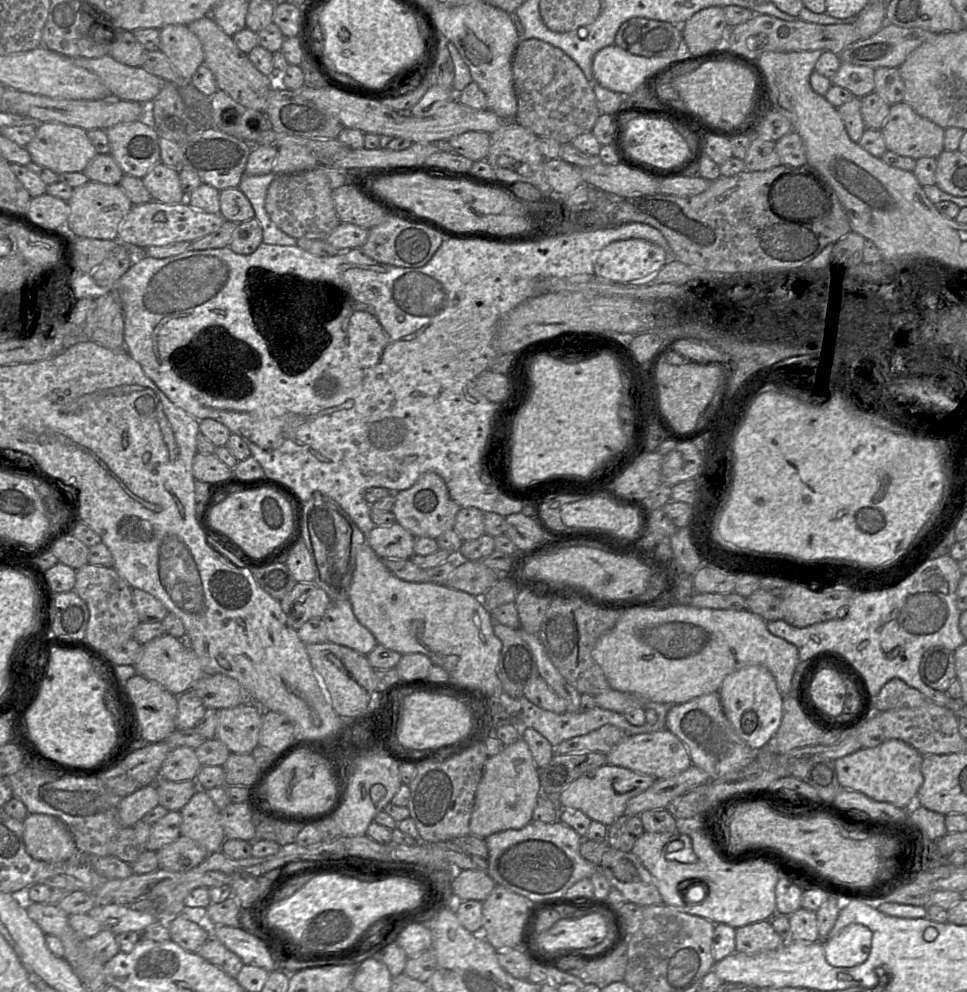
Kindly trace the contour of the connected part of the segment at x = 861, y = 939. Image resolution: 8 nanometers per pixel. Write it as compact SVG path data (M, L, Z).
M851 923L836 936L818 940L825 958L835 967L849 968L865 962L871 952L872 932L861 924Z

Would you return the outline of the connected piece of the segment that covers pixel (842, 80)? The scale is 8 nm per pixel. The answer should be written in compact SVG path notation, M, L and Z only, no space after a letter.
M843 62L831 81L832 84L846 88L854 96L861 98L875 92L874 70Z

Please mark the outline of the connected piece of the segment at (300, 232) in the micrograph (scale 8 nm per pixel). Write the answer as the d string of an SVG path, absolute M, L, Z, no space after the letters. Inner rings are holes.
M320 166L300 173L277 175L268 187L265 209L277 227L291 237L327 239L341 223L332 191L326 169Z

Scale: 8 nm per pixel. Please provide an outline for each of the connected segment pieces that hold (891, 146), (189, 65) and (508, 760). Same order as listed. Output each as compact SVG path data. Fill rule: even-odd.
M903 101L890 106L888 117L881 128L887 150L913 159L938 157L944 150L944 130L930 120L918 115Z
M167 25L159 30L159 50L186 81L204 63L203 47L187 25Z
M520 738L486 760L474 798L469 823L470 834L484 839L494 833L525 827L532 821L532 814L540 795L539 769L528 744Z

